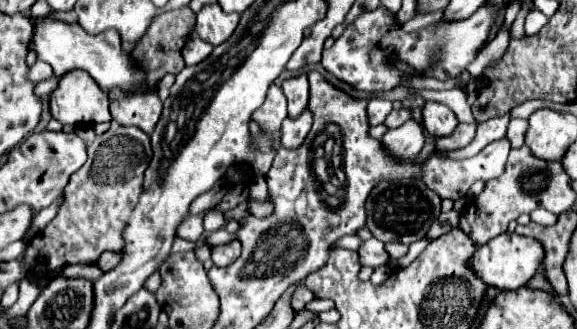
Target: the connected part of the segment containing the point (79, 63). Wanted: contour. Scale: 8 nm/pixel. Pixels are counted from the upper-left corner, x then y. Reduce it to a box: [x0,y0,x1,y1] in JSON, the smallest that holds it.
[28,17,144,95]

